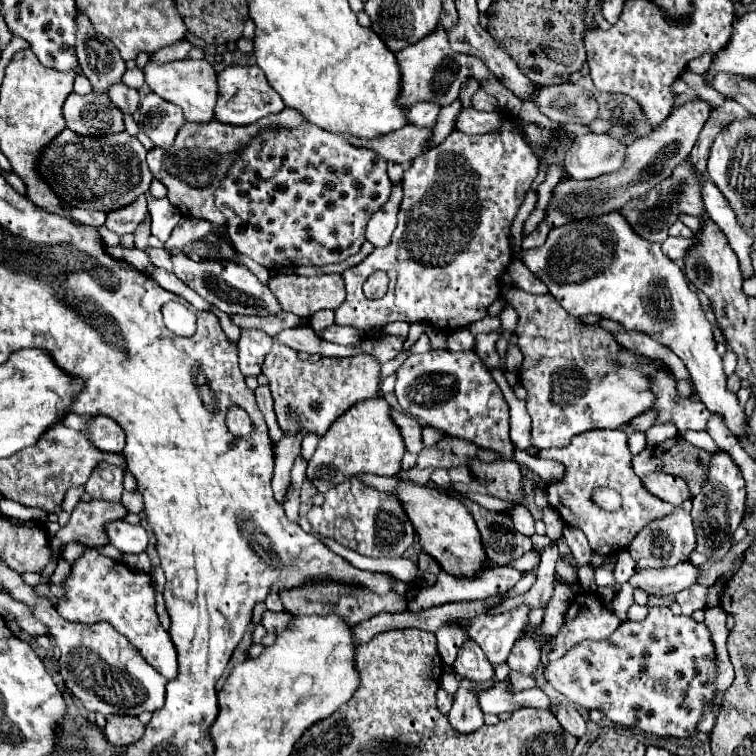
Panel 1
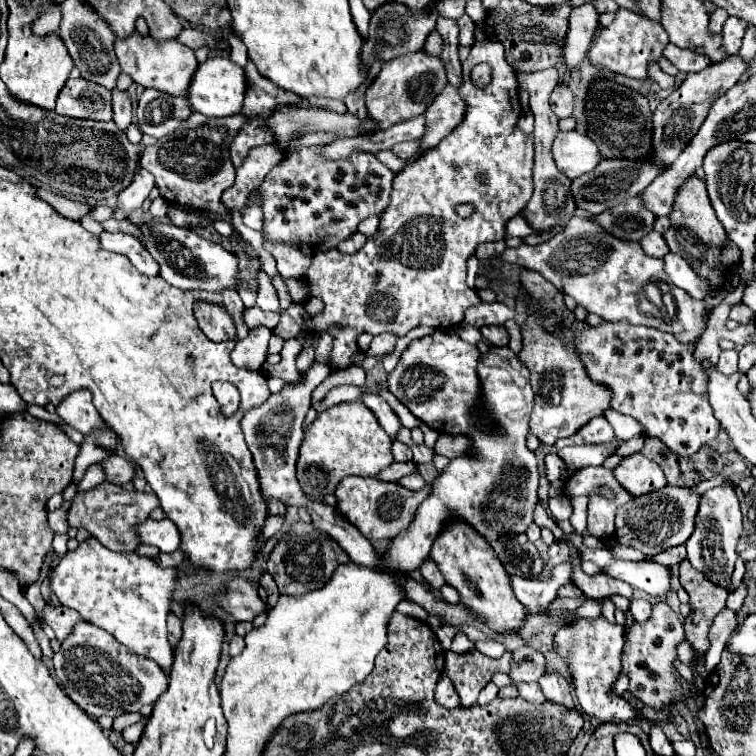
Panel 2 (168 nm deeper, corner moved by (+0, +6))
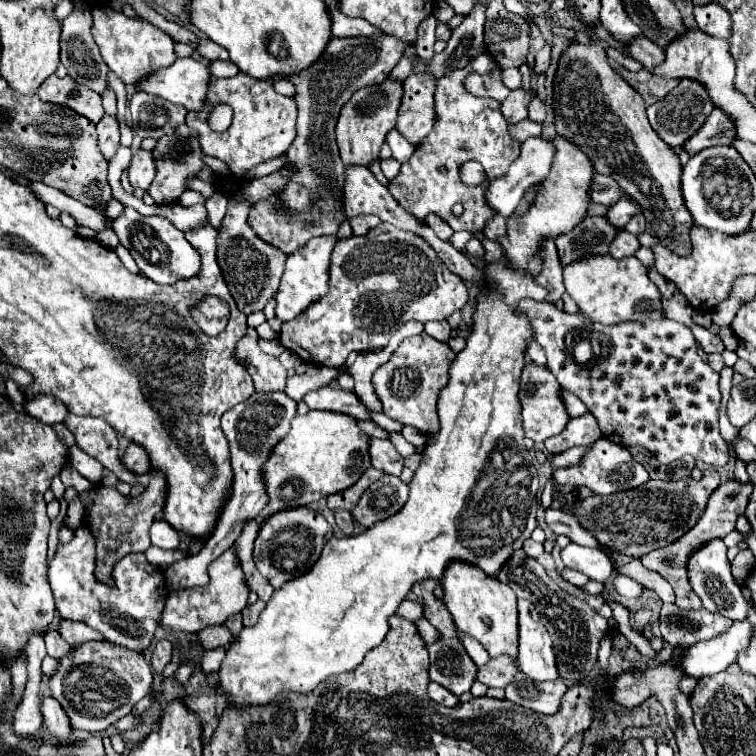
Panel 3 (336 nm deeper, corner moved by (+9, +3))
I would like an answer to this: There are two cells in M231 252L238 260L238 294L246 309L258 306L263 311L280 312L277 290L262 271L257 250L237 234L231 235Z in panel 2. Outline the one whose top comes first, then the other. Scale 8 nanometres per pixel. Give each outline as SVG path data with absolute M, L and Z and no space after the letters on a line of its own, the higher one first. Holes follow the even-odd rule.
M237 234L231 235L231 252L238 260L238 294L246 309L254 308L258 295L258 275L261 269L259 254L247 240Z
M264 271L258 275L258 295L256 306L263 311L280 312L277 290L271 283L271 278Z

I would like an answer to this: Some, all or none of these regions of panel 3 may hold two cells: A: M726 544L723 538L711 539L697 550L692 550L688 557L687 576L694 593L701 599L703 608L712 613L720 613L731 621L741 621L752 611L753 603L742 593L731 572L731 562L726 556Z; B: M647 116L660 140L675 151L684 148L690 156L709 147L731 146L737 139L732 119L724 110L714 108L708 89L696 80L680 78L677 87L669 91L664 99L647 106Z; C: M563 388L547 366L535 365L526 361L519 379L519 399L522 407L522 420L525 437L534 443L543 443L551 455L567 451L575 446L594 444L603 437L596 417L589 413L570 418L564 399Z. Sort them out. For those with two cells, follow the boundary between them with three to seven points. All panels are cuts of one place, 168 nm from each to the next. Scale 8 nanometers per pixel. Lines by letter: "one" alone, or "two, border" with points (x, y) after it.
A: one
B: two, border (714, 108), (709, 112), (705, 121), (683, 143), (683, 147)
C: two, border (570, 418), (558, 434), (550, 436), (544, 442)

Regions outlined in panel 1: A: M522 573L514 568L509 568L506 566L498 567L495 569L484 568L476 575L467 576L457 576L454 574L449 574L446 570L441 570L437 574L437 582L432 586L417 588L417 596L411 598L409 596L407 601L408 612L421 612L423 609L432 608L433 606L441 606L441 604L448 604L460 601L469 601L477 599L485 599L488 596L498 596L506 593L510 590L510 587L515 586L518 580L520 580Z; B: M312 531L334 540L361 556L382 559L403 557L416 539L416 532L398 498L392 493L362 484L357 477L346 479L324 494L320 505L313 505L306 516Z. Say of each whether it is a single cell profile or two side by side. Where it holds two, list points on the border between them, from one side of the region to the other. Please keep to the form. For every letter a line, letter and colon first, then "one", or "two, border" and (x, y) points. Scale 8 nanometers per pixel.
A: one
B: one

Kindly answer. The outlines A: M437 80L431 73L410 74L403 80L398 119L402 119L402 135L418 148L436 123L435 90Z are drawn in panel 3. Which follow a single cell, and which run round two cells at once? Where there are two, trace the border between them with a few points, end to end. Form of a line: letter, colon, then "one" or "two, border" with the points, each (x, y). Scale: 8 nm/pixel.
A: one

